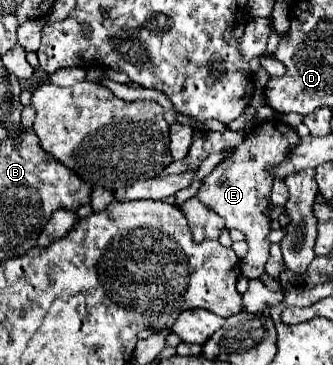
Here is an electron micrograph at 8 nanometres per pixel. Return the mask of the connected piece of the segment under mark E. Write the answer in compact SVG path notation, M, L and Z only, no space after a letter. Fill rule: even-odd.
M280 118L266 120L262 124L256 124L244 138L240 146L236 146L230 156L226 156L200 184L196 198L220 214L226 220L226 228L236 228L246 234L248 242L248 254L240 264L240 270L246 278L260 278L266 272L266 262L270 258L270 220L266 218L266 210L270 206L270 192L272 192L272 176L268 176L268 168L272 164L280 164L280 160L286 158L288 148L296 146L298 134L290 130L286 122Z

